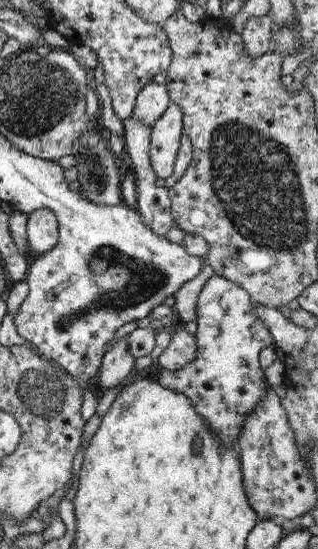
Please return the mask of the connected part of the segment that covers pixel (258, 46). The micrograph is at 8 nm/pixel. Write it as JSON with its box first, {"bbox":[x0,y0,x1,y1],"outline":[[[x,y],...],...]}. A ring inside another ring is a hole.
{"bbox":[241,16,274,58],"outline":[[[269,16],[249,18],[241,34],[248,57],[257,58],[271,52],[274,25]]]}

